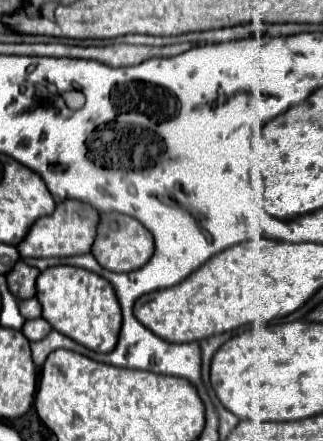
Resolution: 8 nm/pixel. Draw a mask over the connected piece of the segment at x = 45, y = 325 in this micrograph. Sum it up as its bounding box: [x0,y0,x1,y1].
[21,318,53,342]

